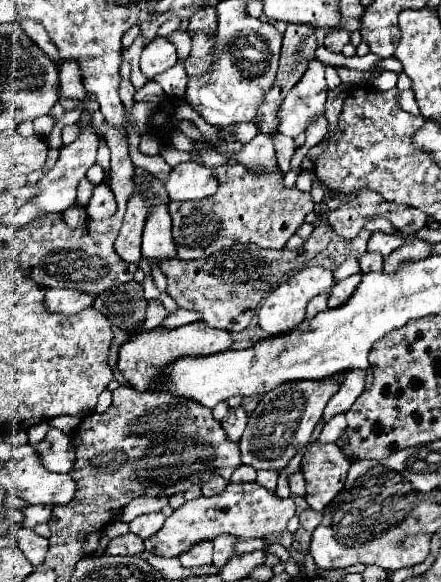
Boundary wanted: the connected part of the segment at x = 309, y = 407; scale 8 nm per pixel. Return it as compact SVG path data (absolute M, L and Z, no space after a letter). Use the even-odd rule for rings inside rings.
M336 378L292 380L264 394L256 410L248 416L246 430L238 442L242 452L242 464L250 464L252 468L262 470L262 456L274 456L268 462L270 470L282 470L288 464L290 456L294 456L296 450L308 442L316 422L322 418L328 400L338 392L338 388L340 382Z

